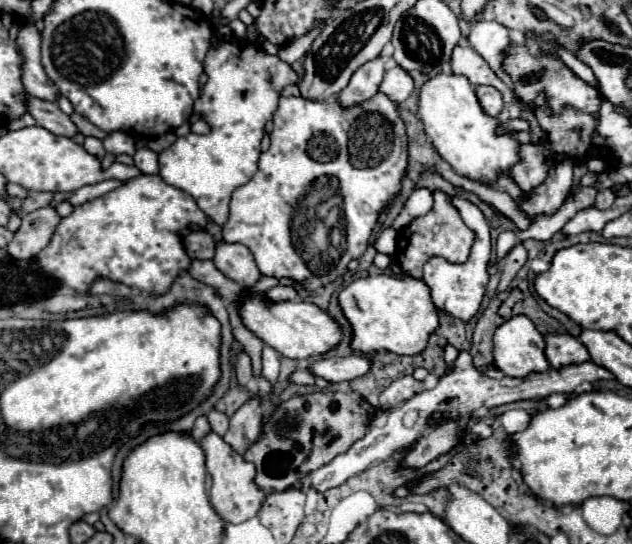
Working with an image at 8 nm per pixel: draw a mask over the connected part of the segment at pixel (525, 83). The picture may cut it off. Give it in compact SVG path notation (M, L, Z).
M511 44L505 60L503 60L503 66L507 70L507 74L511 74L513 78L513 90L517 94L517 98L529 106L533 106L533 100L539 92L545 90L547 98L549 98L549 108L553 112L561 112L565 106L573 106L581 112L587 112L587 114L597 114L599 112L599 104L601 104L601 96L599 96L599 90L585 84L581 78L577 78L561 60L555 60L547 54L535 58L529 54L527 46L519 46L519 44Z

